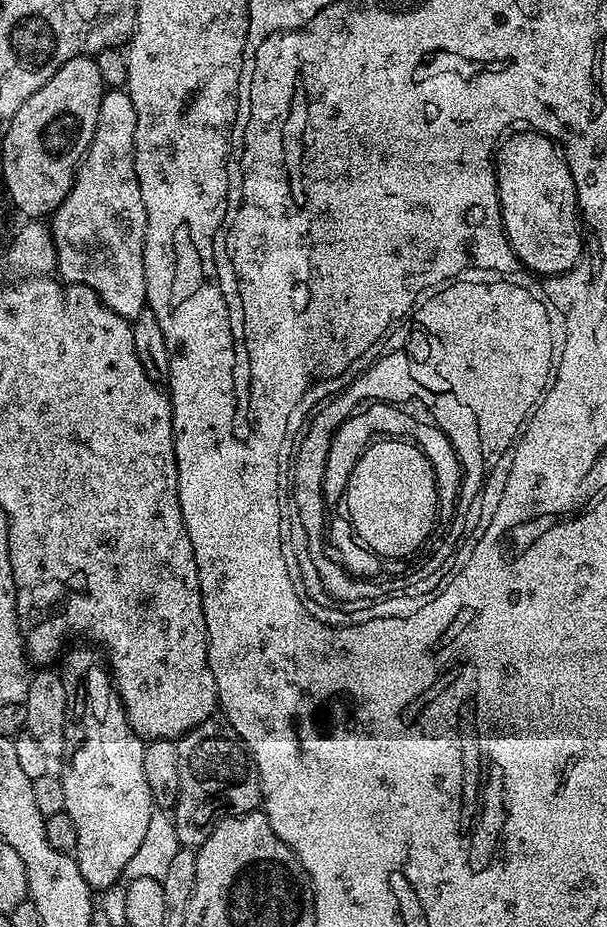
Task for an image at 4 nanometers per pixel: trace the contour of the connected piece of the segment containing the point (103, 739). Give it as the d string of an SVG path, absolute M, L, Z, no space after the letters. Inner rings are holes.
M69 647L62 656L64 665L59 665L58 668L68 703L68 721L64 724L68 765L62 771L66 790L64 811L70 814L78 829L78 846L74 853L78 870L82 870L82 878L86 878L93 890L103 890L125 875L127 863L137 853L138 846L149 829L154 805L142 763L145 741L130 726L128 711L124 709L120 695L116 693L116 685L112 682L101 653L95 647L84 647L88 648Z

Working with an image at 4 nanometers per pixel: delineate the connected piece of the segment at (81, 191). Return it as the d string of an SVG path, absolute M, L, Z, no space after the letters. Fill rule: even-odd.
M108 88L102 98L102 106L98 106L98 126L94 130L94 138L84 159L80 161L70 194L50 217L56 247L55 271L59 279L94 290L107 308L125 318L134 318L139 312L145 311L148 303L144 269L144 239L148 219L134 166L134 130L137 126L138 114L134 114L134 102L130 94L124 88Z

